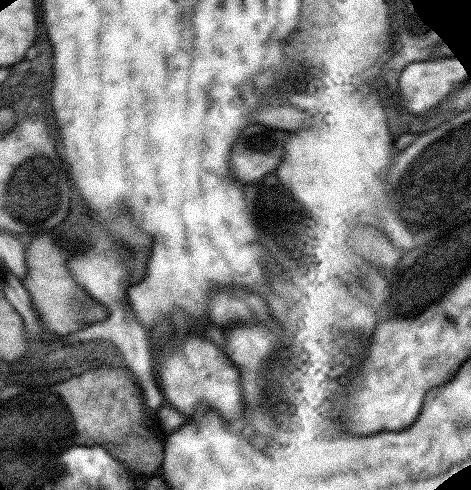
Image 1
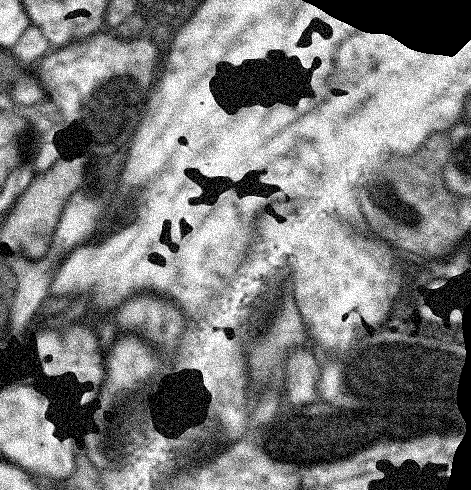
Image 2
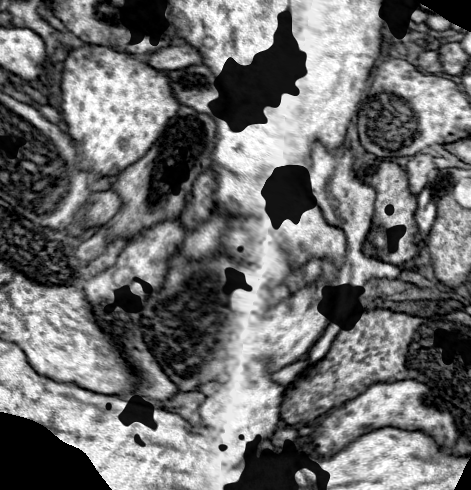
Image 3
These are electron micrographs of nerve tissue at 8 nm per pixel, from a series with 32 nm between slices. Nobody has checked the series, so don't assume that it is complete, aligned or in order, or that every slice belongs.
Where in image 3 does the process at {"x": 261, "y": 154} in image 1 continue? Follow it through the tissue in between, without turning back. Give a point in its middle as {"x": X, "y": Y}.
{"x": 199, "y": 89}

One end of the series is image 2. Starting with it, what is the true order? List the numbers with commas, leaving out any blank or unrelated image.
2, 1, 3

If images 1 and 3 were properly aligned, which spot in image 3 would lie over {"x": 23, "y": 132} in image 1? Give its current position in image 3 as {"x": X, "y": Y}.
{"x": 405, "y": 72}

